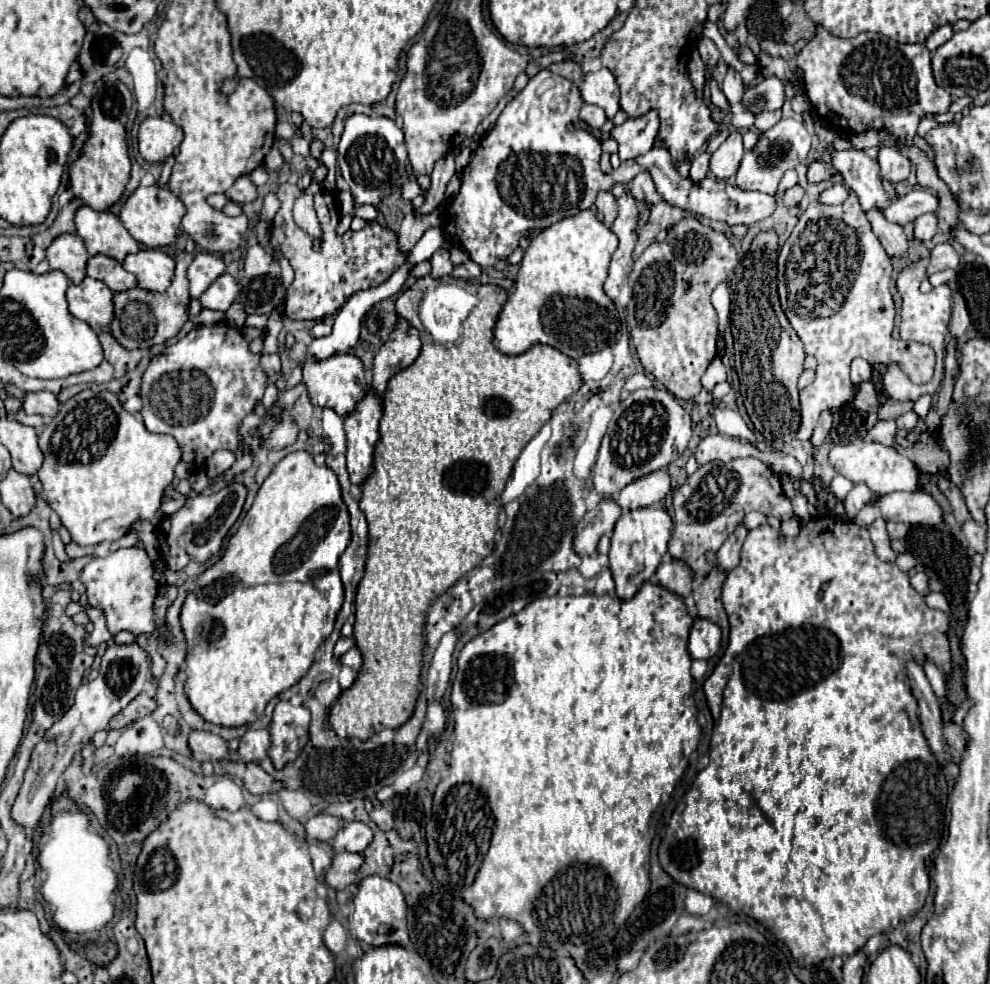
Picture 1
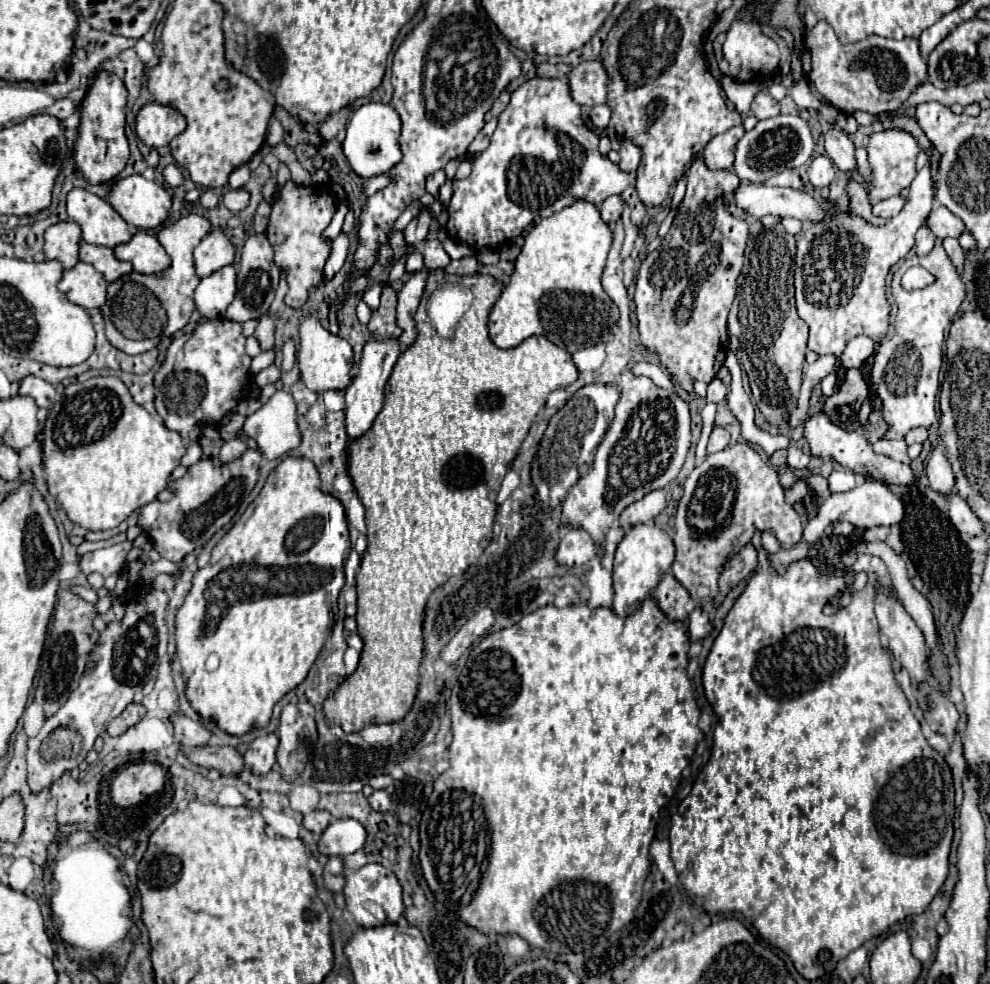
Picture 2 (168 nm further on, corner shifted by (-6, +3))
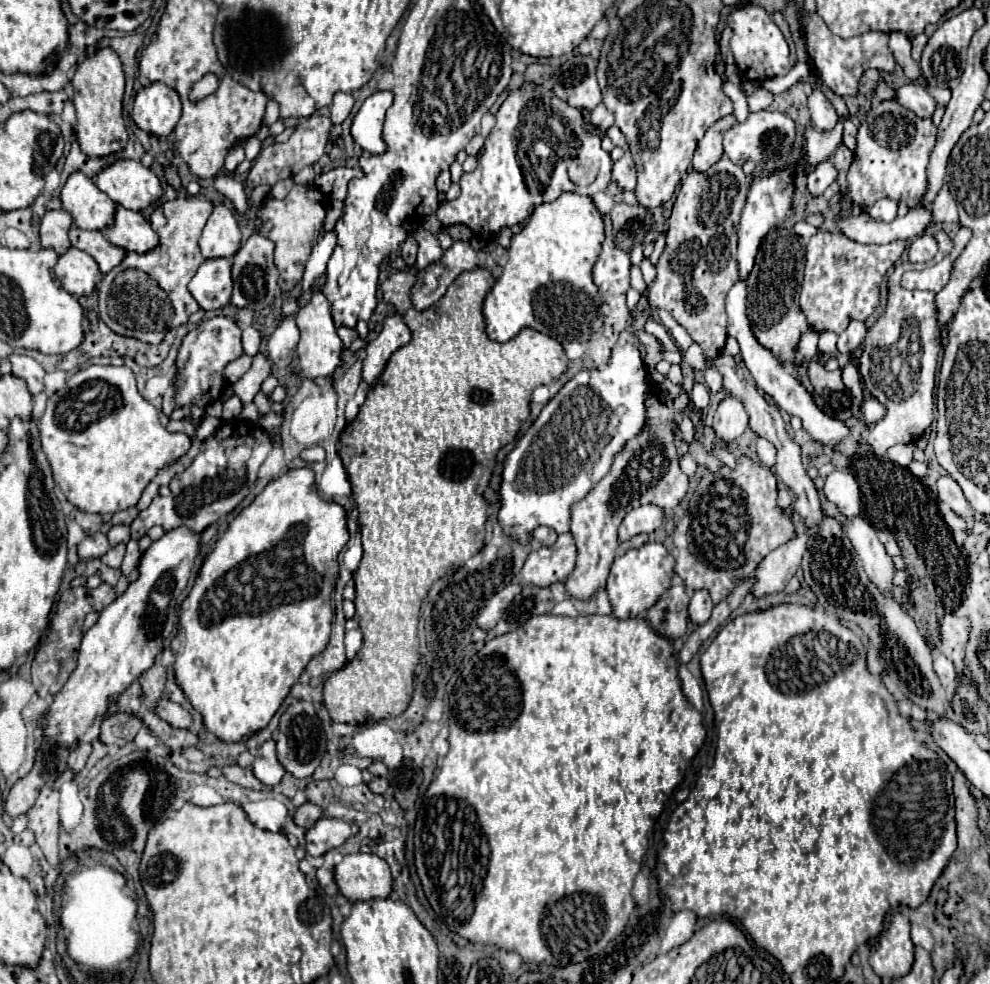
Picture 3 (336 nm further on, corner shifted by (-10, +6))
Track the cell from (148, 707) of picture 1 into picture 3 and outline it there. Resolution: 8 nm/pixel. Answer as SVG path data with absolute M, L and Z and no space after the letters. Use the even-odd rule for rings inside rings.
M118 712L102 722L98 740L106 746L126 746L128 742L134 740L134 736L140 728L142 728L140 718L136 718L132 714Z

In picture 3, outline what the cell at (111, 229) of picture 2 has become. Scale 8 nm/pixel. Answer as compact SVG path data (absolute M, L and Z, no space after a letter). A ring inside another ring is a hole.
M72 172L60 192L60 202L84 230L104 230L114 220L116 204L82 172Z

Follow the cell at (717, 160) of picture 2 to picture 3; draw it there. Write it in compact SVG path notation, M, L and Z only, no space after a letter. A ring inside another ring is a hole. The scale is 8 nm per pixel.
M734 114L724 116L722 120L716 120L704 134L704 138L698 142L698 148L692 158L692 168L696 172L706 172L712 164L716 164L722 158L722 134L736 124Z

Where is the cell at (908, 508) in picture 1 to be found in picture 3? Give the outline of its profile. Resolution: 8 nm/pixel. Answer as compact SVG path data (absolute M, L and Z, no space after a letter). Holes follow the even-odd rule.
M814 530L796 534L792 540L788 540L784 546L770 552L758 564L758 568L754 572L754 582L750 588L754 598L764 598L766 594L778 594L784 590L784 586L790 582L790 578L800 568L800 560L806 550L806 542L812 536L814 536Z

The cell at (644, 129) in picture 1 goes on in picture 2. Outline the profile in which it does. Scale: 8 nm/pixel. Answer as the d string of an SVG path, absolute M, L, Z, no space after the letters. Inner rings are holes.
M624 139L624 141L622 141L622 149L620 149L620 157L622 157L620 167L622 167L624 171L636 171L638 163L640 163L640 159L642 159L642 149L640 149L638 145L630 143L630 139Z

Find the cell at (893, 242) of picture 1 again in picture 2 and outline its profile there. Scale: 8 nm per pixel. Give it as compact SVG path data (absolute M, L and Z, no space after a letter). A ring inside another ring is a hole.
M850 181L850 183L846 185L846 191L848 191L848 195L850 195L850 211L852 211L854 215L864 217L864 219L866 219L868 223L872 223L872 225L884 225L884 223L886 223L886 221L878 219L878 217L872 213L872 205L870 205L870 199L868 199L868 193L866 193L864 185L860 185L860 183L856 183L856 181Z

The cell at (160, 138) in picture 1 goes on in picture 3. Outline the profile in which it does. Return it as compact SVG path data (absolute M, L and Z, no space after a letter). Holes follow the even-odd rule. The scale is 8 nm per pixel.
M152 82L150 86L136 92L132 118L138 128L166 138L182 116L182 102L178 94L162 82Z

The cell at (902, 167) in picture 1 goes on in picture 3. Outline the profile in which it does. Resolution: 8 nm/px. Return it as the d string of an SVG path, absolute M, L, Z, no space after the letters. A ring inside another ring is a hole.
M872 100L872 108L862 120L856 134L854 160L848 170L848 190L842 194L840 210L872 206L880 198L904 200L908 208L920 208L926 194L926 168L930 152L936 144L936 126L932 118L914 116L908 108L902 108L896 100Z

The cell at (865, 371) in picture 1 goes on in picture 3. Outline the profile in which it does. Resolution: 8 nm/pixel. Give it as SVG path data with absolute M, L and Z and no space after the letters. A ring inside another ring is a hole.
M852 320L852 322L848 324L848 328L846 328L846 330L840 334L840 338L838 338L838 352L842 352L842 354L854 352L858 346L862 346L864 336L866 336L866 326L864 326L864 322Z

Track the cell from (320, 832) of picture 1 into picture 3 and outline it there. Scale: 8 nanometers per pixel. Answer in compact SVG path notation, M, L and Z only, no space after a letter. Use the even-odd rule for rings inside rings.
M304 802L302 806L298 806L296 814L294 814L294 822L298 826L302 826L302 828L312 826L320 818L322 818L322 810L316 804L312 804L312 802Z

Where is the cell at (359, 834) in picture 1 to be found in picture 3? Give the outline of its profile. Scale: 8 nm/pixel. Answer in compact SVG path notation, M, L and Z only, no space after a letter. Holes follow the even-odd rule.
M320 818L310 828L306 828L306 852L310 856L322 856L332 848L338 848L346 842L350 834L356 834L358 828L338 818Z

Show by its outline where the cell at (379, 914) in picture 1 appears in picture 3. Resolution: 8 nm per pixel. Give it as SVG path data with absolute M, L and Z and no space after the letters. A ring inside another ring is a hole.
M346 854L334 868L334 880L350 902L386 898L392 892L390 868L376 854Z

